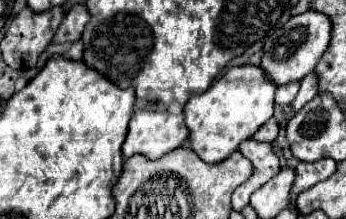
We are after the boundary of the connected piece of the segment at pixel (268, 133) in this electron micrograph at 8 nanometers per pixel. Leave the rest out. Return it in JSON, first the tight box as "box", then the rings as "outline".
{"box":[253,117,279,143],"outline":[[[271,117],[271,119],[253,135],[253,139],[255,139],[255,141],[261,141],[261,143],[273,143],[275,137],[277,137],[277,133],[279,133],[279,123],[277,123],[275,117]]]}

